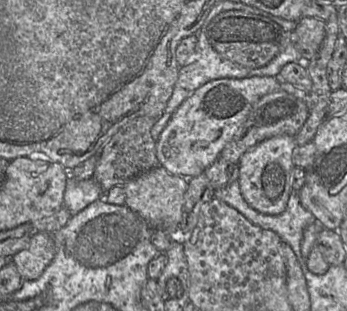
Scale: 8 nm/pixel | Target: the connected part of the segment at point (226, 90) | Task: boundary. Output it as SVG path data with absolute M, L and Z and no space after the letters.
M279 76L221 78L198 87L173 112L159 138L155 141L156 157L161 167L186 179L205 173L215 162L225 145L247 119L253 105L264 95L283 90L305 102L309 109L314 103L310 92L280 79Z

